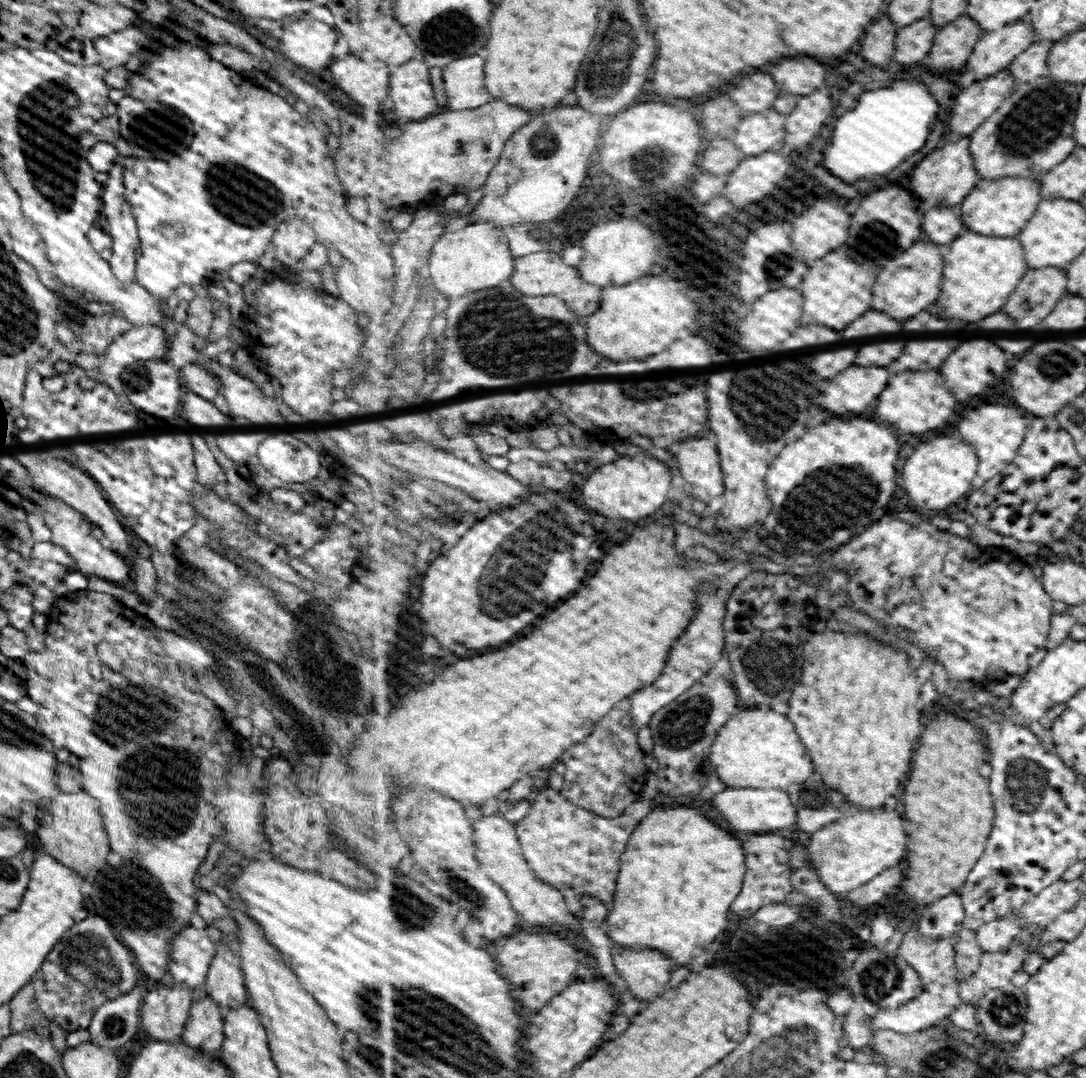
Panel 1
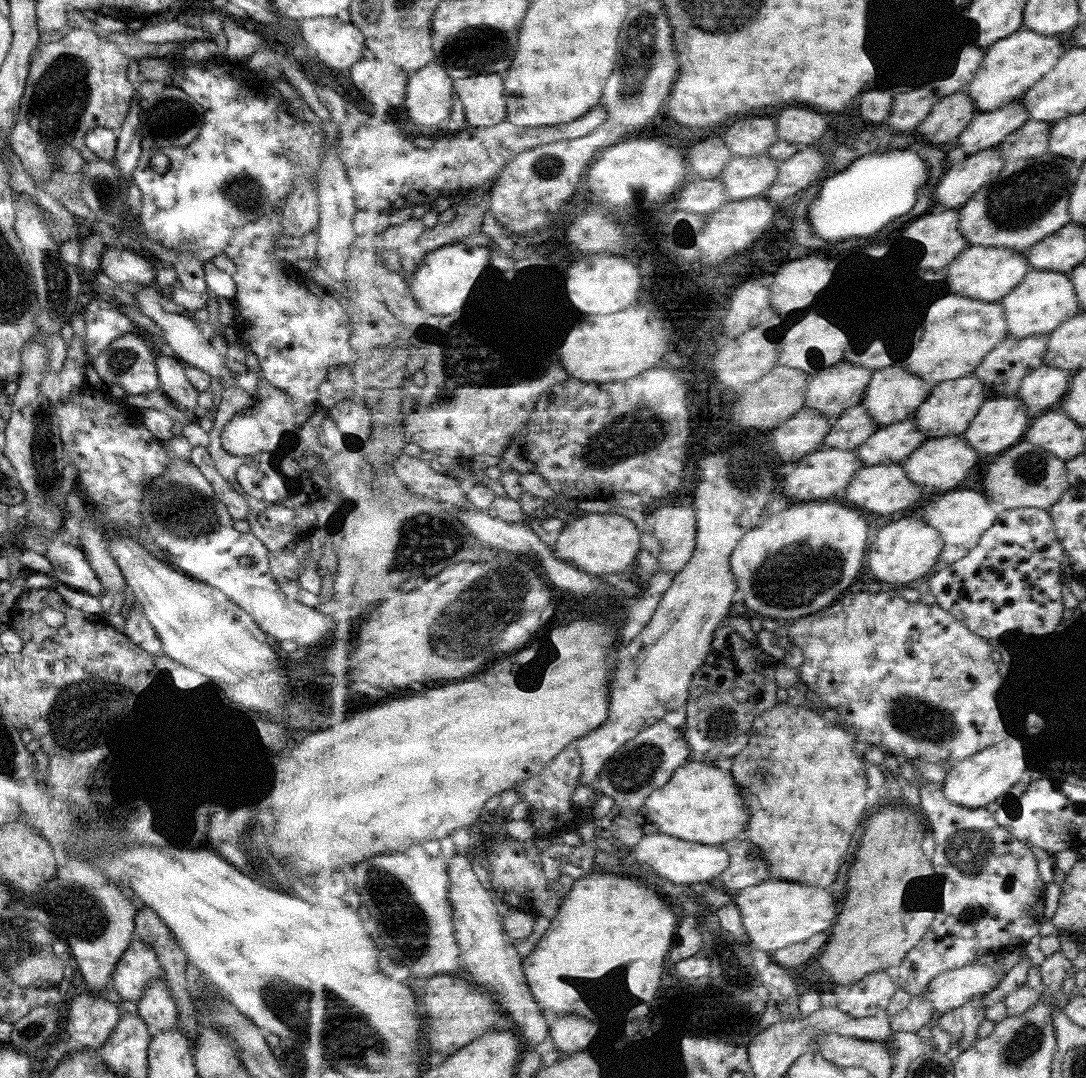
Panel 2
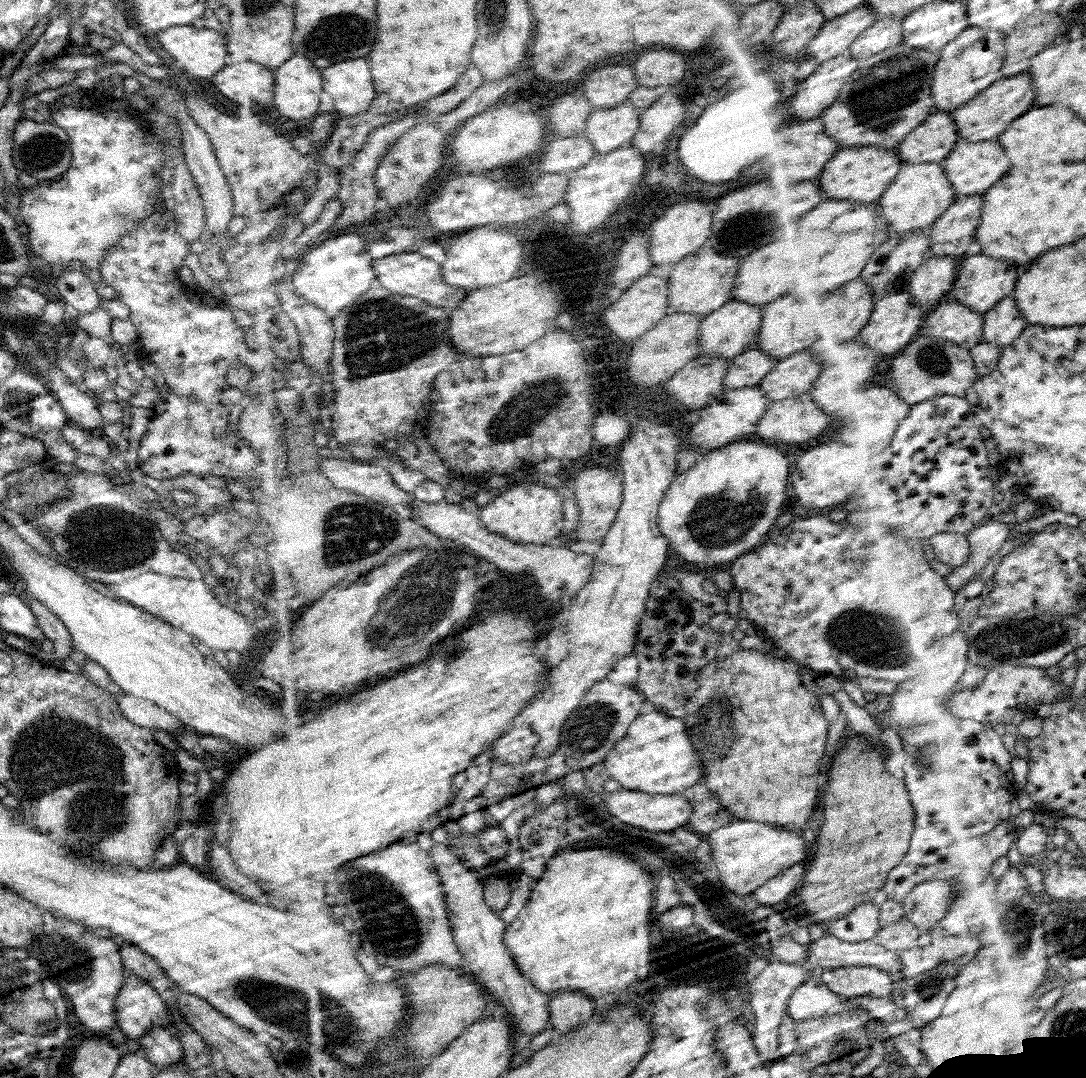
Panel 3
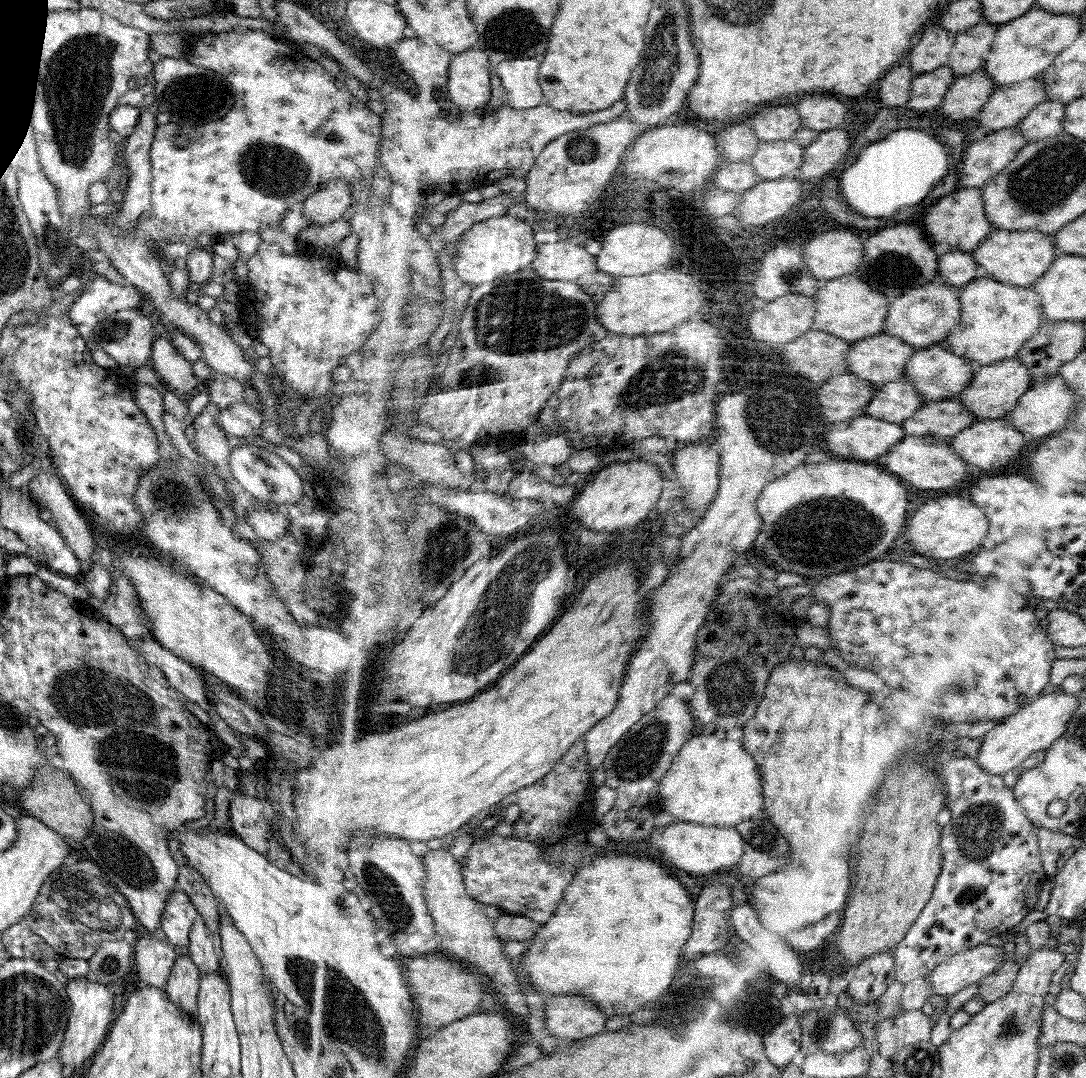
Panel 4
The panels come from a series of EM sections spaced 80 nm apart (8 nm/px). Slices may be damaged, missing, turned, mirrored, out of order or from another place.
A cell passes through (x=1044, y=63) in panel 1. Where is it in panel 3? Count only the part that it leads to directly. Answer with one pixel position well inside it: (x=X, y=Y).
(x=886, y=34)

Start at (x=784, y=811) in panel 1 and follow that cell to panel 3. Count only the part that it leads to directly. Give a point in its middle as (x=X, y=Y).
(x=656, y=812)

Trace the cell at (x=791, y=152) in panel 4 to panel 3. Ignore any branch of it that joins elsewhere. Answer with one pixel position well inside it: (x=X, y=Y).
(x=611, y=128)

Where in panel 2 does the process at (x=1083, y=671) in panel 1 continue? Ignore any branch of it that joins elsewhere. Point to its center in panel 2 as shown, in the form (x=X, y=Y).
(x=981, y=780)

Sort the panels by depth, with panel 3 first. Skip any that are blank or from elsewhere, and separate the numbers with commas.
3, 2, 4, 1

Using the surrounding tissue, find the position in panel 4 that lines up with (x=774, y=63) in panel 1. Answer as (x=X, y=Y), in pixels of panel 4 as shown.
(x=802, y=97)

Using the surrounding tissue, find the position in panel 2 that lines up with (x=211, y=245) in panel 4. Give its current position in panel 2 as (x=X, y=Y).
(x=199, y=269)

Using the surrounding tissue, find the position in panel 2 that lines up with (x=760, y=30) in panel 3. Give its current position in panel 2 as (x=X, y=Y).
(x=904, y=120)

